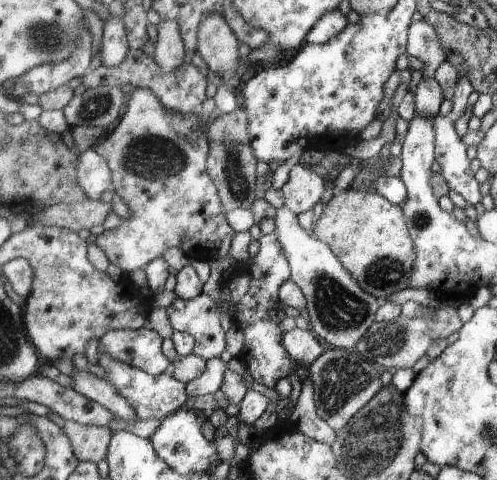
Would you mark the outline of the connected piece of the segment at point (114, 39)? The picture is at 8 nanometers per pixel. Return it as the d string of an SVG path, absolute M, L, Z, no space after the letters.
M113 18L103 26L100 60L105 67L120 66L129 51L126 29L120 18Z

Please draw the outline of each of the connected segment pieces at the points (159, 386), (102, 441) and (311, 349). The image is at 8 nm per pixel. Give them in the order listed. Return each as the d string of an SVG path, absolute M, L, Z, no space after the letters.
M98 352L97 358L97 364L104 370L102 379L117 388L117 391L133 406L140 419L158 418L158 420L162 420L168 415L172 415L172 412L180 410L180 406L190 397L187 395L186 384L174 378L167 371L159 375L147 373L134 365L111 357L107 352Z
M66 421L63 431L69 438L74 454L79 461L98 463L105 460L113 433L110 428Z
M298 327L282 335L281 343L288 356L299 365L308 368L322 353L321 342L309 330L303 331Z

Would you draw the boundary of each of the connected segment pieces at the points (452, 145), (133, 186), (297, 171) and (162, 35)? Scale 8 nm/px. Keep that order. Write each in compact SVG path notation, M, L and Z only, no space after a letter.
M438 114L434 117L436 132L436 160L441 175L449 184L449 188L458 192L467 204L481 202L480 183L476 181L470 167L470 158L466 155L467 144L454 129L454 117Z
M136 88L126 102L126 112L120 123L102 139L94 150L106 160L111 170L112 189L130 209L128 218L122 217L114 229L106 229L95 243L104 251L109 262L122 268L124 275L143 269L154 259L162 257L168 248L180 248L192 259L212 262L229 254L234 232L228 224L225 207L217 193L217 185L208 174L210 144L207 130L221 113L212 112L212 118L201 123L195 113L174 112L167 109L158 97L148 89Z
M298 162L291 168L287 182L281 187L285 206L297 214L308 212L320 202L324 187L322 177Z
M160 21L157 25L158 39L153 59L162 72L169 73L184 64L185 48L176 21Z

